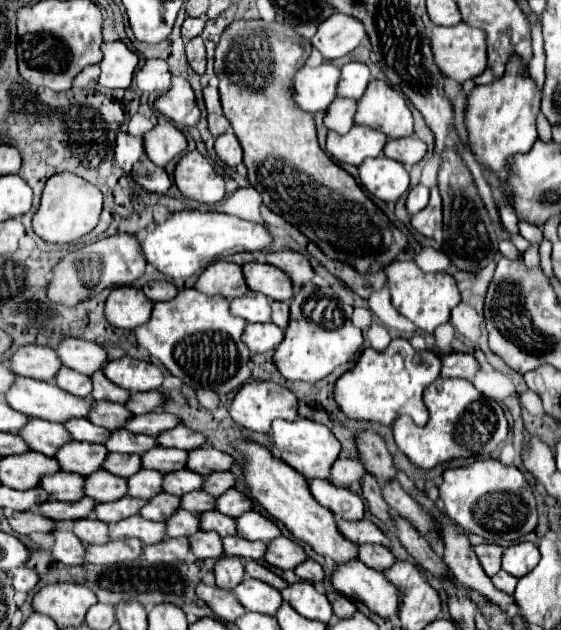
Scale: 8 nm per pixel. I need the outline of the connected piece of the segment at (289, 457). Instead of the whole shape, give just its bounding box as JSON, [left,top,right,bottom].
[271,419,341,481]

